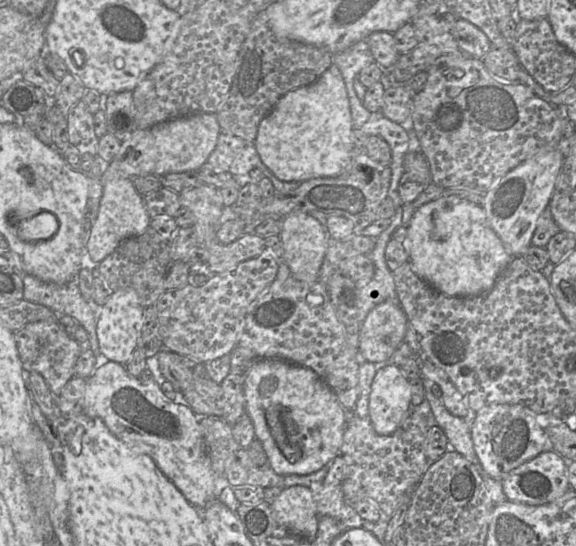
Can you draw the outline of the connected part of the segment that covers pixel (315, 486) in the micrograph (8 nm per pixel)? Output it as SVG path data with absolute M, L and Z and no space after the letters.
M332 461L320 470L307 475L284 476L285 487L301 485L308 487L313 495L320 516L329 516L342 523L344 530L360 528L362 518L344 496L340 485L324 484L324 478Z

